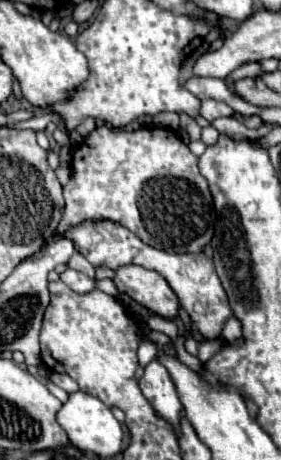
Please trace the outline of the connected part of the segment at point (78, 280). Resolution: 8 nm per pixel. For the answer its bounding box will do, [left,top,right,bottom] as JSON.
[60,269,96,293]

